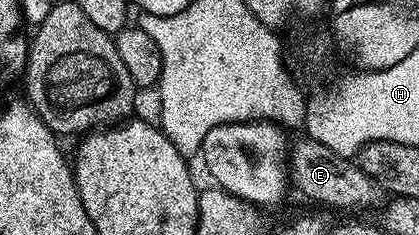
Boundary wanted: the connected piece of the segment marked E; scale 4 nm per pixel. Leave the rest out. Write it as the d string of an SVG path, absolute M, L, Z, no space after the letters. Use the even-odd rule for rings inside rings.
M302 138L290 145L289 148L289 180L295 188L307 200L316 200L319 204L328 204L331 208L371 208L378 202L381 197L380 189L375 187L374 182L365 175L346 156L338 156L333 150L329 150L327 146L321 146L321 142L310 138Z

